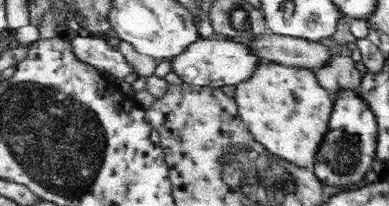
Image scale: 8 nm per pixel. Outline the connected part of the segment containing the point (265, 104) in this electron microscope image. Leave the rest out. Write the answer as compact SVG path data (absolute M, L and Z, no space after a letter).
M271 62L261 64L245 83L235 87L239 114L267 151L296 166L315 170L323 140L330 132L335 96L317 82L314 69Z

